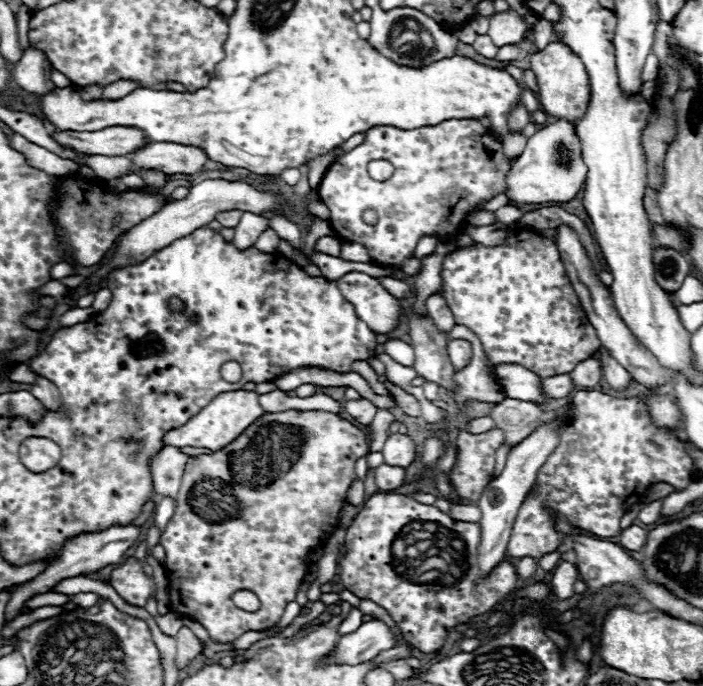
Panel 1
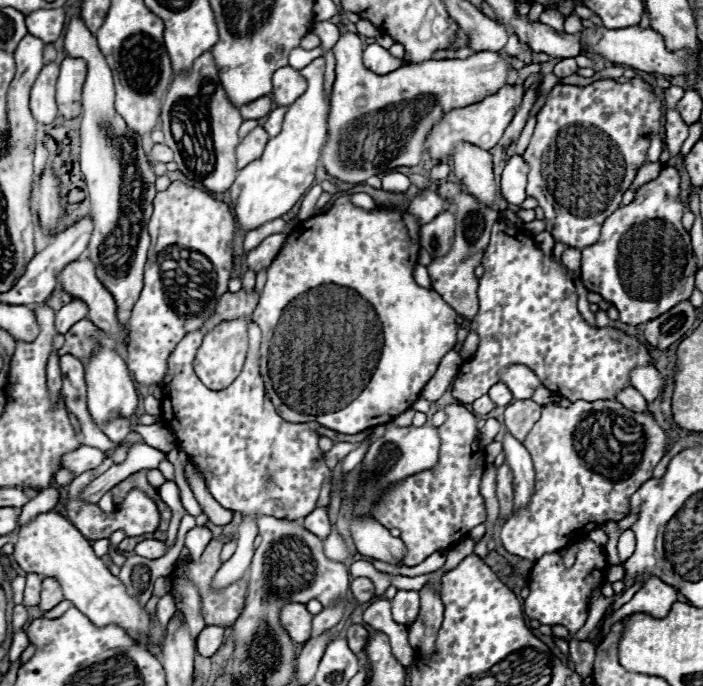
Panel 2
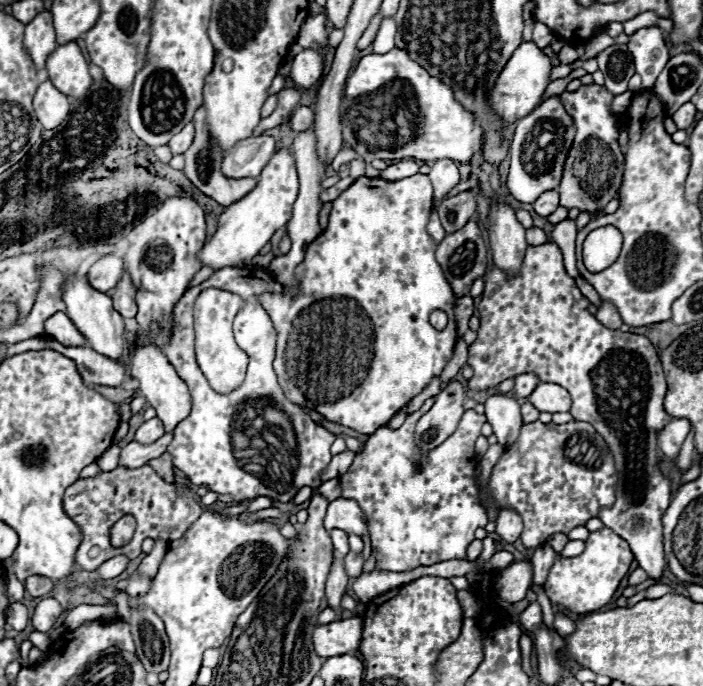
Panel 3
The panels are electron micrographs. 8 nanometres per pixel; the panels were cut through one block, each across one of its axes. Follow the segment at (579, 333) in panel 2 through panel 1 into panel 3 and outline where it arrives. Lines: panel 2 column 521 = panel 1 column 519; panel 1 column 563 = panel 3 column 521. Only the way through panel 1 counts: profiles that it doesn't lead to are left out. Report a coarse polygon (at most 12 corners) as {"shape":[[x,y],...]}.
{"shape":[[562,252],[492,266],[468,390],[564,386],[606,440],[600,520],[660,580],[666,378],[588,312]]}

